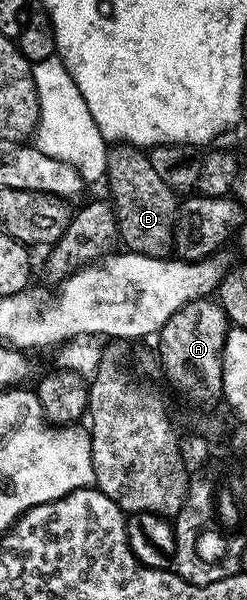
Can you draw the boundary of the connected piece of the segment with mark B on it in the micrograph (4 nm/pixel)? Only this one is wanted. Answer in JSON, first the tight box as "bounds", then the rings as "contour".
{"bounds":[105,142,179,258],"contour":[[[127,142],[112,144],[106,155],[105,185],[109,187],[110,202],[116,219],[116,232],[128,252],[149,255],[151,258],[168,258],[174,250],[174,227],[178,213],[179,197],[176,190],[163,181],[154,170],[148,154],[136,145]]]}

